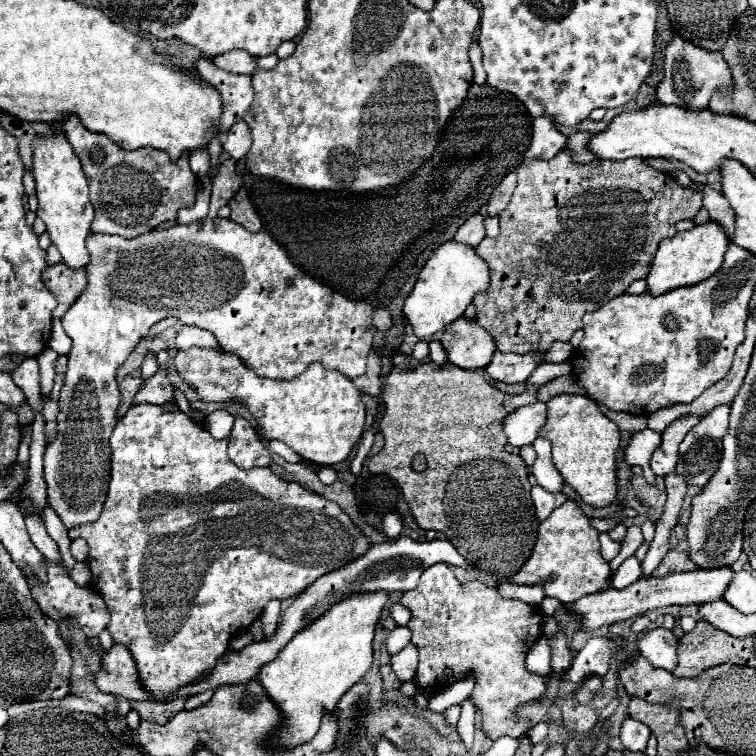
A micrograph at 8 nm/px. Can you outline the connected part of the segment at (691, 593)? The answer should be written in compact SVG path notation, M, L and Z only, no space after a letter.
M716 568L716 570L694 570L694 572L684 572L684 574L670 574L664 578L652 576L650 580L636 580L628 588L616 590L608 588L590 596L582 596L580 600L572 602L566 606L566 612L574 616L580 622L582 630L596 630L600 626L610 626L614 622L624 622L628 618L640 616L646 610L660 608L660 606L670 606L670 604L706 604L712 600L724 598L724 592L728 584L732 582L734 570L730 568Z

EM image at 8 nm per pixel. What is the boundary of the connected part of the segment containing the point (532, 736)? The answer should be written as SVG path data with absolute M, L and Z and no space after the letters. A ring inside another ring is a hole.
M541 721L529 730L527 737L534 745L536 745L543 742L547 737L547 734L548 725L545 722Z

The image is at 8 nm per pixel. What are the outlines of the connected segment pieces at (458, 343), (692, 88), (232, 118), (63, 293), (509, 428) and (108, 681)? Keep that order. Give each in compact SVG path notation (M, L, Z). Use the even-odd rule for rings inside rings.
M464 316L444 330L440 342L446 350L448 362L464 370L484 368L490 364L496 350L492 336L476 322L464 320Z
M674 36L664 56L664 80L656 88L656 98L660 104L676 104L686 110L704 110L714 92L732 92L732 72L722 58L722 52L710 52L696 48L694 44Z
M198 58L198 62L194 62L200 74L206 74L206 80L212 82L212 86L222 94L224 100L224 110L222 110L222 118L220 118L220 130L218 130L218 138L224 140L230 126L238 120L244 118L246 110L252 104L252 84L250 84L250 76L248 74L232 74L226 70L220 70L216 66L210 64L210 60Z
M64 262L58 264L50 264L44 268L42 272L42 280L44 286L56 296L58 306L52 312L56 318L62 318L66 308L70 308L70 304L74 304L74 300L82 294L82 288L86 286L86 270L84 268L70 268Z
M536 402L528 406L520 406L514 412L510 412L502 422L502 432L508 438L508 444L512 446L526 446L532 444L536 438L536 432L546 422L546 404Z
M114 644L100 658L100 670L94 672L94 682L102 692L124 696L128 700L146 700L142 688L138 688L138 672L134 672L134 660L122 644Z

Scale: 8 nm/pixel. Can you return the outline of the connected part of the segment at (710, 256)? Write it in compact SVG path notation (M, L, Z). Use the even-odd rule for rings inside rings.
M708 222L704 226L694 226L692 230L678 232L676 236L662 240L662 244L654 256L654 262L652 262L652 270L646 276L648 292L652 296L660 296L678 286L692 286L692 284L698 284L702 280L710 278L722 266L722 258L724 258L728 244L730 242L728 242L726 232L722 230L722 226L718 226L714 222Z

